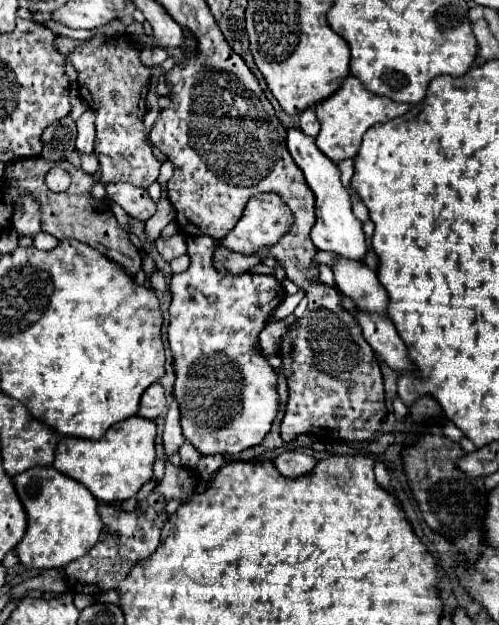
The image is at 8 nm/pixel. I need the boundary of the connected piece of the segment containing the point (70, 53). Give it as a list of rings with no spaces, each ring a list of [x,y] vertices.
[[[95,35],[89,41],[57,37],[59,51],[79,73],[79,93],[95,111],[95,155],[101,165],[101,183],[131,183],[147,189],[159,177],[161,161],[155,159],[151,145],[145,143],[145,93],[151,83],[151,71],[139,61],[139,49],[125,35]]]

